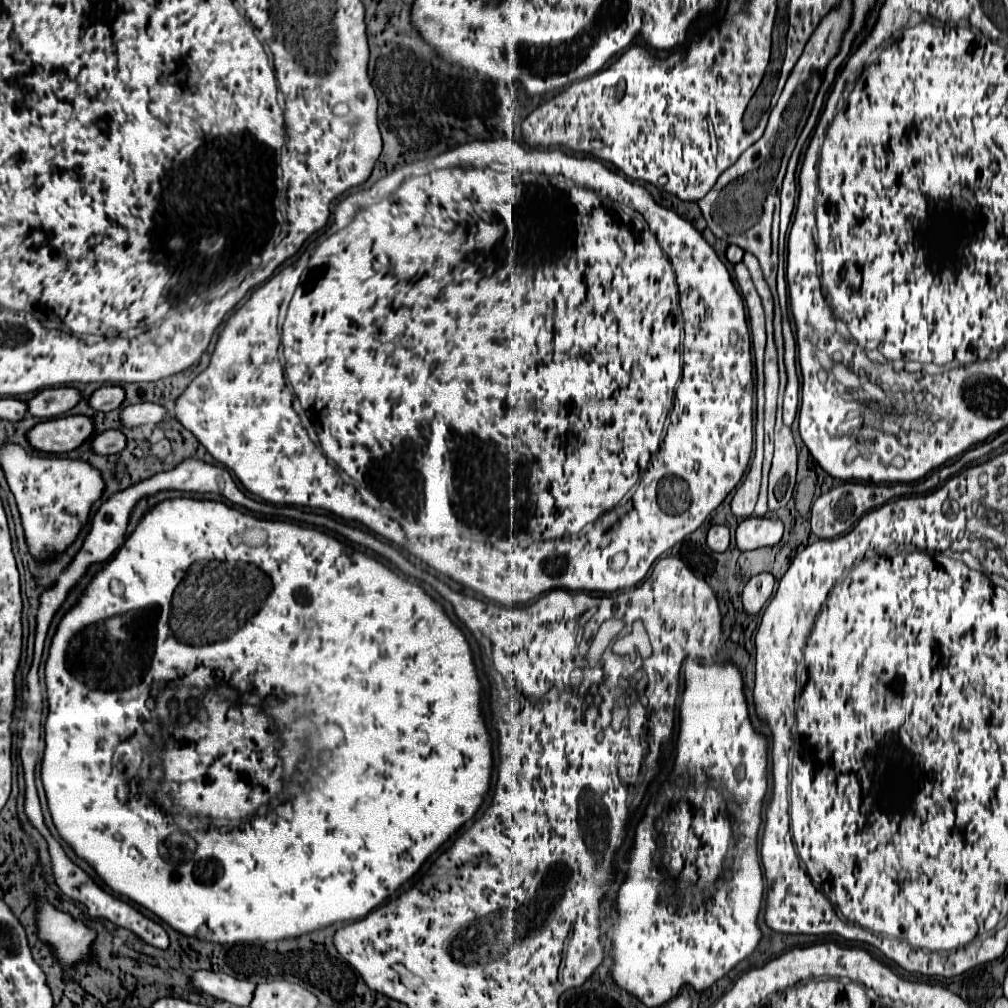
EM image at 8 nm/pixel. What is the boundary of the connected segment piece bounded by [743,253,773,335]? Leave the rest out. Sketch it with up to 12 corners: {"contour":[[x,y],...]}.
{"contour":[[751,253],[743,255],[753,285],[761,297],[767,333],[773,333],[773,297],[763,279],[759,261]]}

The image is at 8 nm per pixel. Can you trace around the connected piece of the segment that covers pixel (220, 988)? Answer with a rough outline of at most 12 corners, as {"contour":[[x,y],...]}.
{"contour":[[195,971],[191,985],[213,999],[249,1005],[255,985],[215,971]]}

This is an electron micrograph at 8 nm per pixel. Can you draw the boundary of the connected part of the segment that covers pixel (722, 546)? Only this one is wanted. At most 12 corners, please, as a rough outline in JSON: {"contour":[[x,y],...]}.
{"contour":[[711,525],[707,547],[721,553],[729,547],[729,529]]}

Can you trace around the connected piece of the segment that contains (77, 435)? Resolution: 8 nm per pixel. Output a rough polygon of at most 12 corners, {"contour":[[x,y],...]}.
{"contour":[[61,417],[27,431],[35,451],[69,453],[93,433],[87,417]]}

